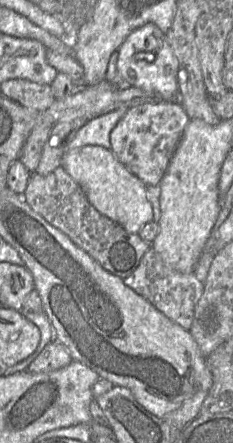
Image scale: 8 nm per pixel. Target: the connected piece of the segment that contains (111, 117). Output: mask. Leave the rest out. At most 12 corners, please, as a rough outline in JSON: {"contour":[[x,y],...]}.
{"contour":[[129,108],[89,120],[67,152],[86,145],[111,150],[110,134]]}

